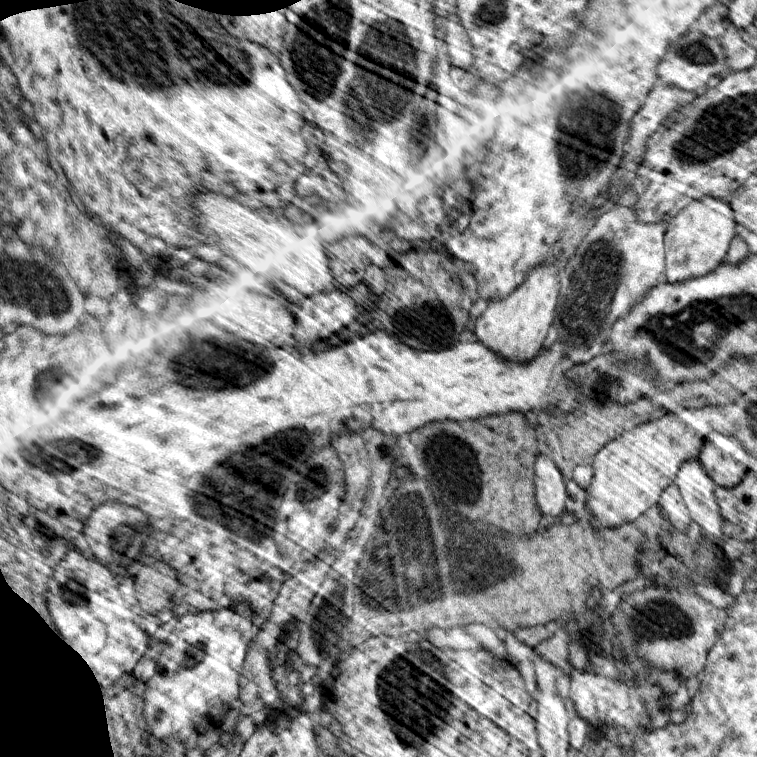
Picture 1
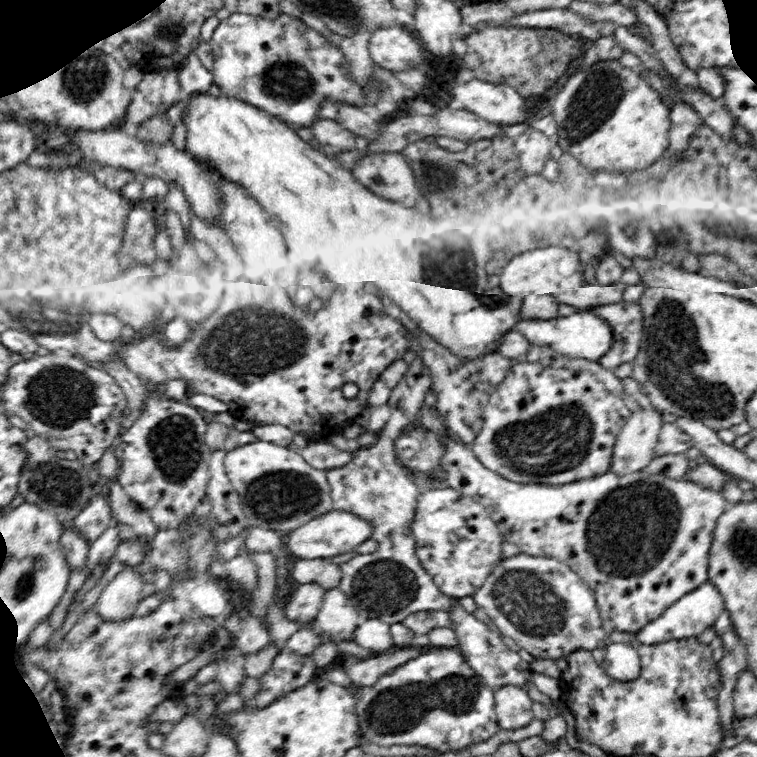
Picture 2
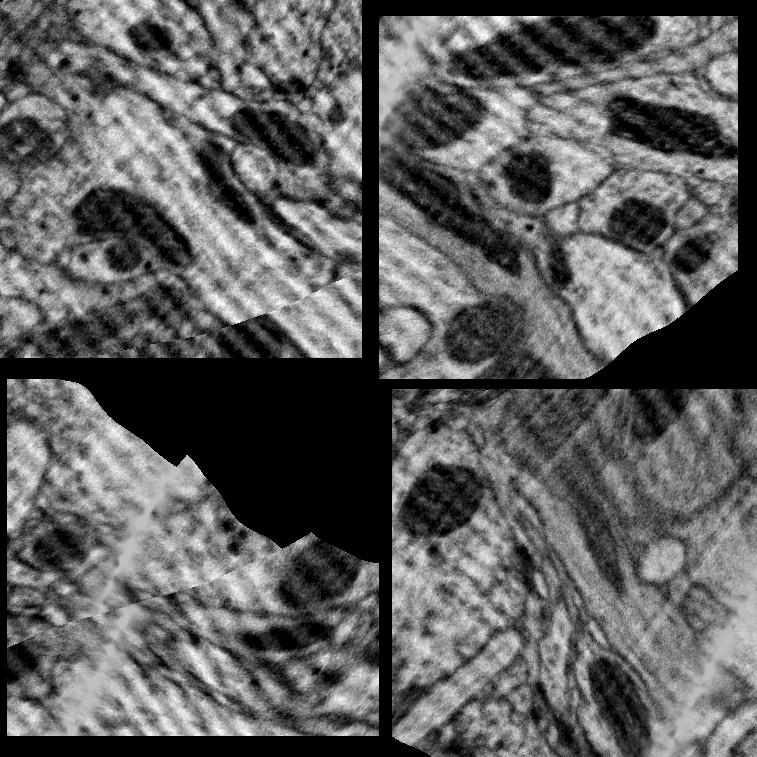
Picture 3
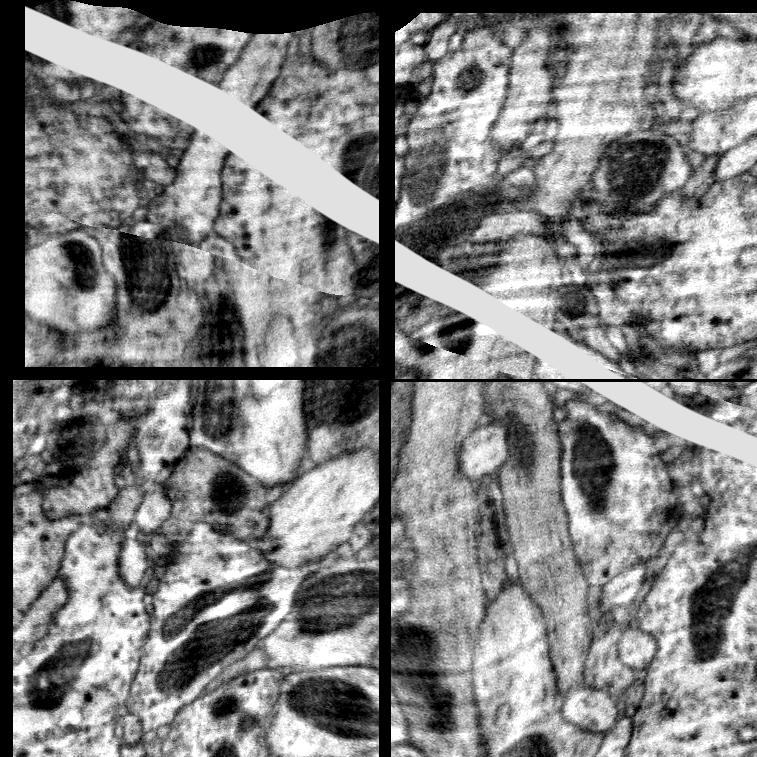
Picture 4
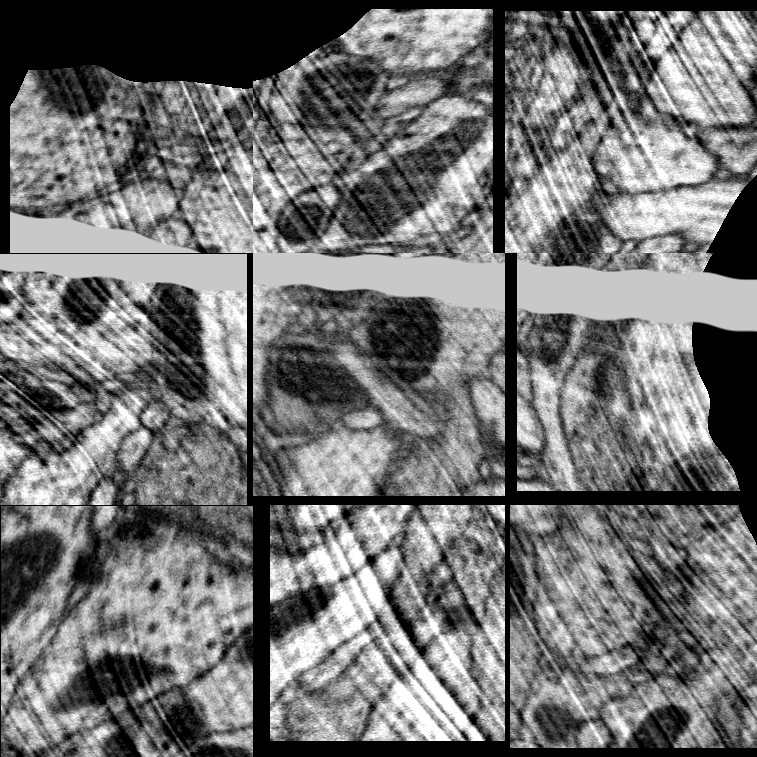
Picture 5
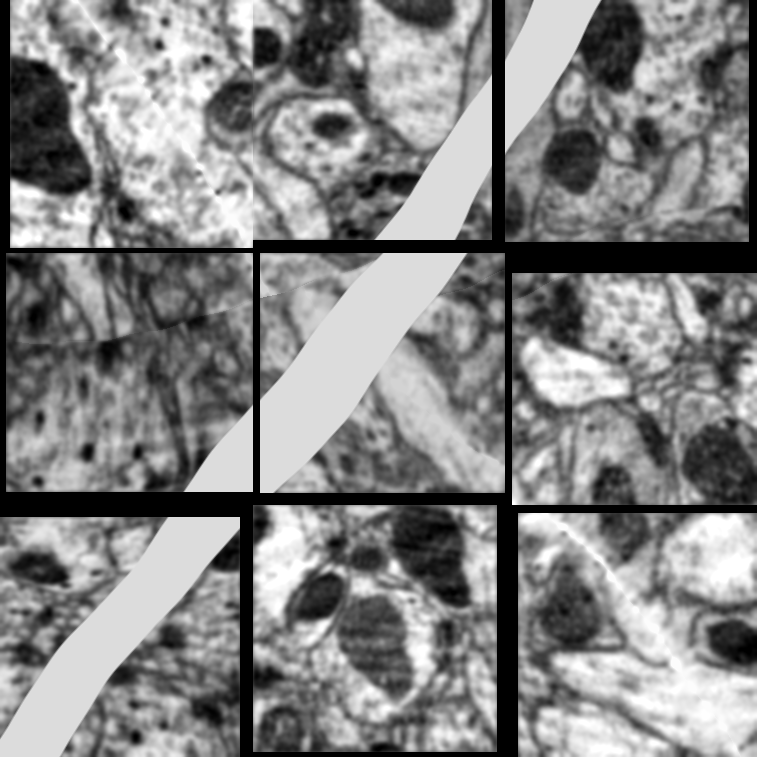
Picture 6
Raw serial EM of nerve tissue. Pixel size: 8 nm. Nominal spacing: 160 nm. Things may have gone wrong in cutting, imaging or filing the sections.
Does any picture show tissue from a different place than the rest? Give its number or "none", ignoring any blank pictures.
2

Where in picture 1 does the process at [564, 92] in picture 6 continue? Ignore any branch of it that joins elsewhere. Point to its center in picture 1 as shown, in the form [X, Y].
[722, 457]

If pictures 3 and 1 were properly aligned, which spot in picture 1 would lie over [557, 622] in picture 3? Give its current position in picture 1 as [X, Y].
[554, 666]

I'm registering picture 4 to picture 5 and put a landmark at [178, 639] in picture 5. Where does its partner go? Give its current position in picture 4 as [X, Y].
[258, 598]

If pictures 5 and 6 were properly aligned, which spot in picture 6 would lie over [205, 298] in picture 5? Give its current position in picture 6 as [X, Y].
[270, 532]

